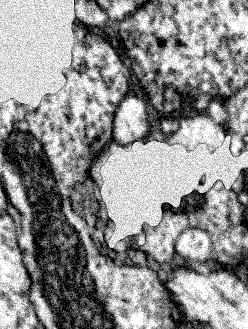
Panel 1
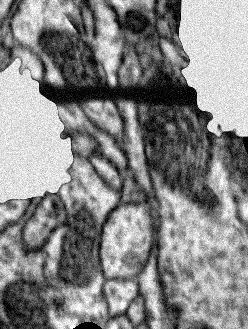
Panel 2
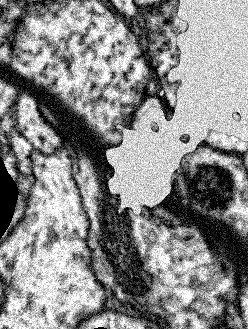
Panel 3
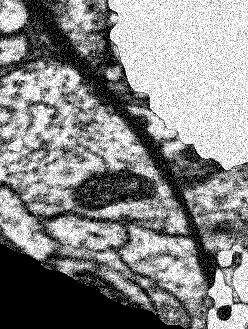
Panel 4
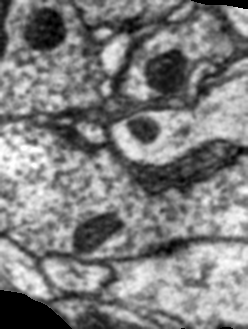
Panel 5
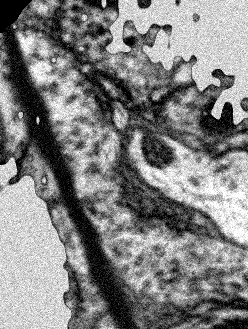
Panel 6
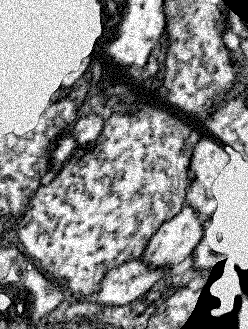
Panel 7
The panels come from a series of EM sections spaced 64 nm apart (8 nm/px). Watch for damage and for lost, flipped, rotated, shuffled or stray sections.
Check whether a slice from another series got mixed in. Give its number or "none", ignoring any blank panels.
2

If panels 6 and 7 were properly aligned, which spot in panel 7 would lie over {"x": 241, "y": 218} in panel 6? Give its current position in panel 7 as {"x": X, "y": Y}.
{"x": 136, "y": 26}

